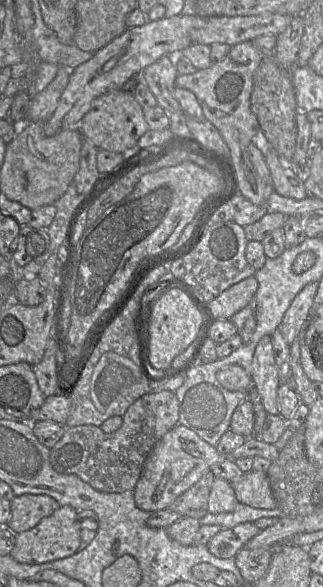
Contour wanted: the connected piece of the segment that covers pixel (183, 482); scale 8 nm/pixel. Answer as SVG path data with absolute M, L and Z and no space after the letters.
M176 425L167 432L153 447L146 458L140 477L133 490L137 507L147 512L156 512L168 508L174 500L193 486L210 471L212 465L224 459L236 460L244 457L261 456L270 461L278 458L280 450L255 435L247 437L242 446L230 454L221 454L217 449L201 439L193 430Z

